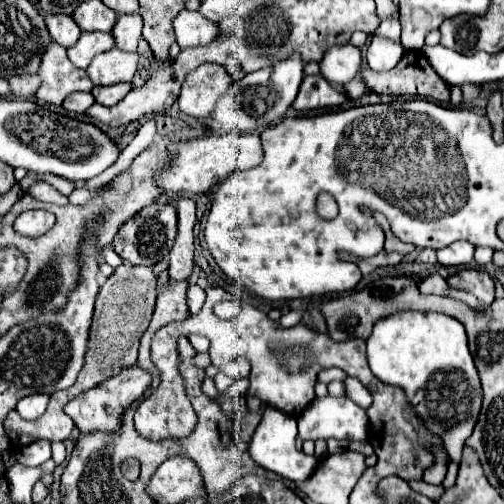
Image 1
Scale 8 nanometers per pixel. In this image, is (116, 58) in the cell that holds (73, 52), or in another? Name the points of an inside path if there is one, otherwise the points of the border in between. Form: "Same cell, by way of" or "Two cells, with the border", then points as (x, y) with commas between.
Two cells, with the border (85, 70), (96, 55), (110, 51), (115, 46)

